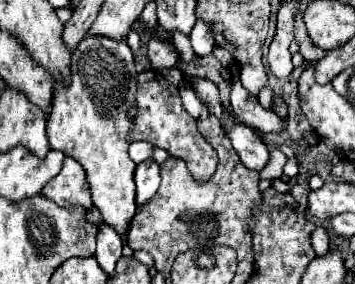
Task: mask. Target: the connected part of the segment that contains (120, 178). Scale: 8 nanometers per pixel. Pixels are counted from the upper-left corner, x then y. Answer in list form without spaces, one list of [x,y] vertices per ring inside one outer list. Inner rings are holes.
[[[89,35],[85,37],[77,49],[73,51],[71,59],[71,83],[63,85],[57,81],[53,89],[51,101],[51,115],[47,119],[47,137],[51,149],[57,149],[83,165],[87,171],[87,181],[91,185],[91,195],[95,207],[101,211],[105,223],[115,227],[119,235],[127,233],[127,227],[137,211],[135,205],[135,163],[129,157],[129,143],[127,143],[127,129],[131,129],[131,121],[135,119],[137,105],[135,105],[135,57],[125,41],[115,41],[103,35]]]

